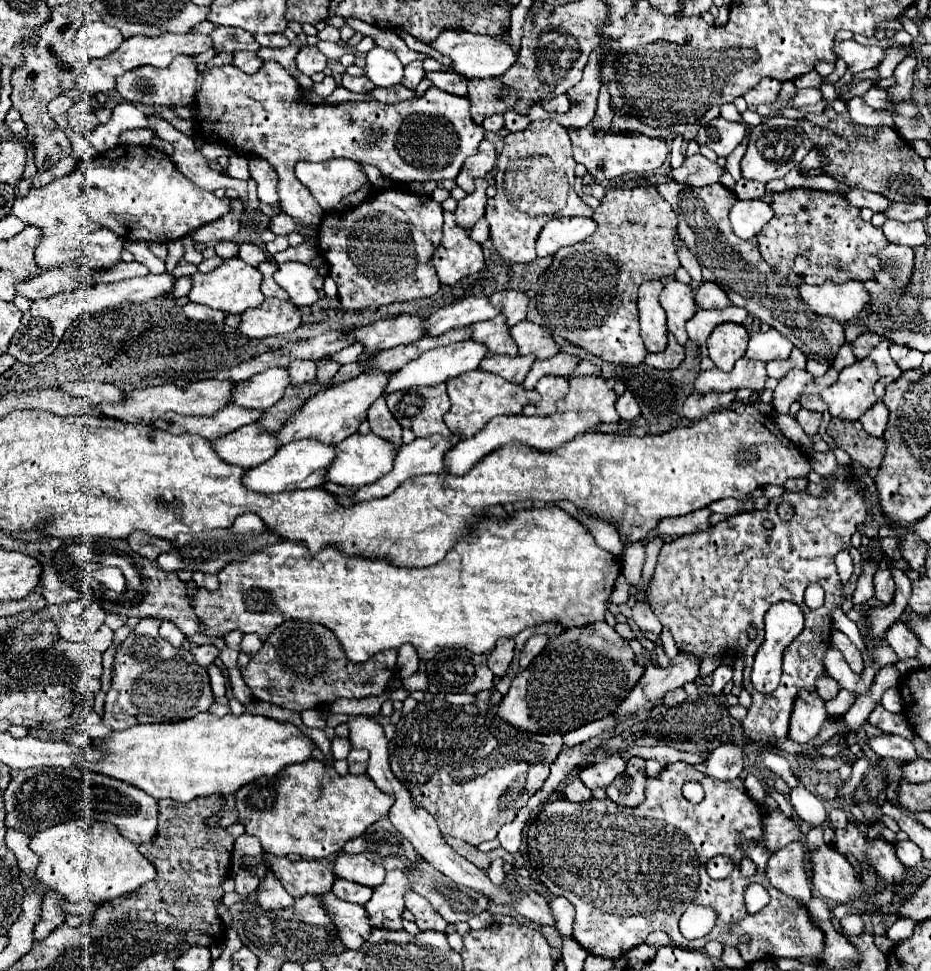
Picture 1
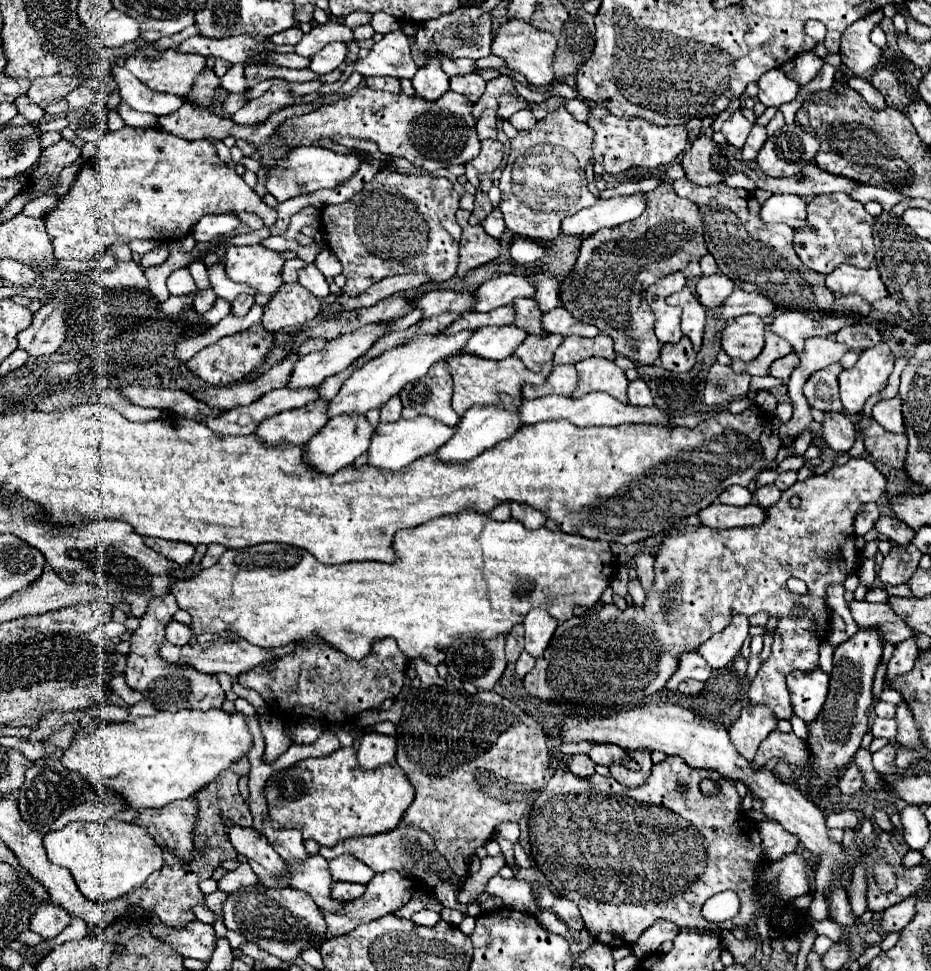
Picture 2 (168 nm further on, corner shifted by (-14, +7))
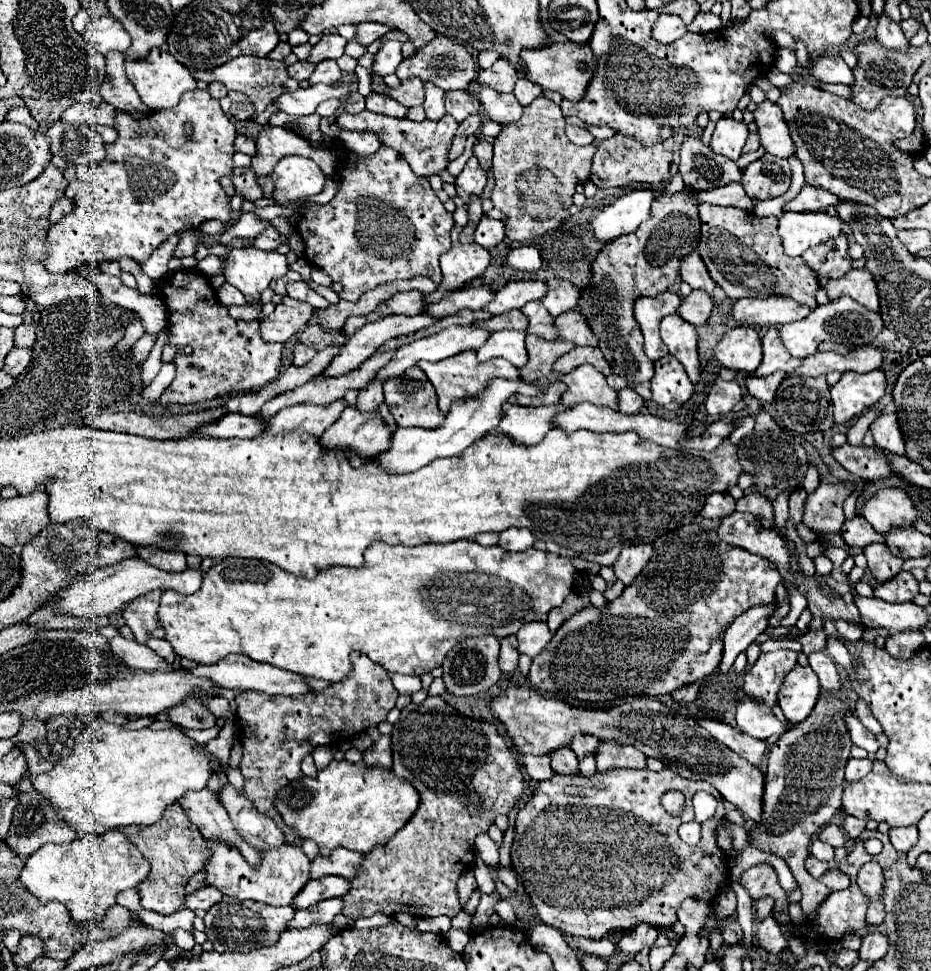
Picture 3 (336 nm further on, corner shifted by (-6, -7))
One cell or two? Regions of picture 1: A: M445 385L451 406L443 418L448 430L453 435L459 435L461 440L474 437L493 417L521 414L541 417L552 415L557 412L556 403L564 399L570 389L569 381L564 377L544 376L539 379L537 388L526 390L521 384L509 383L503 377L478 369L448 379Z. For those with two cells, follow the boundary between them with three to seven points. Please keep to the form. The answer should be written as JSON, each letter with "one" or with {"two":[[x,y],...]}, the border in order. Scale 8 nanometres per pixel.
{"A":{"two":[[537,388],[536,390],[540,395],[538,402],[528,404],[522,410],[523,413]]}}

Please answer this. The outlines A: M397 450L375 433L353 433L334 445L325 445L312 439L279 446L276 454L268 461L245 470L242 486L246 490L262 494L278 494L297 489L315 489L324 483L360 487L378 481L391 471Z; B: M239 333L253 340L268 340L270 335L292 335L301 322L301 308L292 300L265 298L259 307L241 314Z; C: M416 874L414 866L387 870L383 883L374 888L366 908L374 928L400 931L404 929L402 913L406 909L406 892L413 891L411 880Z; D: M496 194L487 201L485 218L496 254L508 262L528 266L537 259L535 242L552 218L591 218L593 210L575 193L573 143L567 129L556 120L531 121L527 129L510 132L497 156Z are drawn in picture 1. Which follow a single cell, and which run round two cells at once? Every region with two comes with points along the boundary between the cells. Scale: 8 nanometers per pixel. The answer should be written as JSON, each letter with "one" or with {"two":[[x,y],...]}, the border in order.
{"A":{"two":[[335,446],[334,456],[323,474],[325,482]]},"B":"one","C":"one","D":"one"}

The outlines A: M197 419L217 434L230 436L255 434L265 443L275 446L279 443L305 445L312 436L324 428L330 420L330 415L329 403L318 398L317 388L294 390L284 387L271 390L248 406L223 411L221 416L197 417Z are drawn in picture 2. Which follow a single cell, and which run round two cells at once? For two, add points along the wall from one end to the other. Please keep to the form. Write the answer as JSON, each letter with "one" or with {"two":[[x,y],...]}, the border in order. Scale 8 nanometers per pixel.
{"A":{"two":[[317,398],[302,407],[292,407],[268,417],[256,428],[255,433]]}}

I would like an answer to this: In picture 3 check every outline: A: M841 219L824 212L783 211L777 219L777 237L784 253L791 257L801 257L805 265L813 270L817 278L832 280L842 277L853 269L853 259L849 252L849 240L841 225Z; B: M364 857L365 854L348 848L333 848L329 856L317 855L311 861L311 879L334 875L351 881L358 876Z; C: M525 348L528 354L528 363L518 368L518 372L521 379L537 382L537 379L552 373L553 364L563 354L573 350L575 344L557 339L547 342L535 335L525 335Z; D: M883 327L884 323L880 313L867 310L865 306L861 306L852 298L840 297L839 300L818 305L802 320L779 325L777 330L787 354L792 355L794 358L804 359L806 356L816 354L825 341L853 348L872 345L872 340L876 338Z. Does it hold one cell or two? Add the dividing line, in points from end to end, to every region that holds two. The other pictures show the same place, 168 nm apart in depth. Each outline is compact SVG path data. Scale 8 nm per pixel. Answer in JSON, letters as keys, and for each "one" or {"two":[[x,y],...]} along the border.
{"A":{"two":[[843,231],[835,237],[828,238],[811,246],[801,256]]},"B":"one","C":"one","D":"one"}

